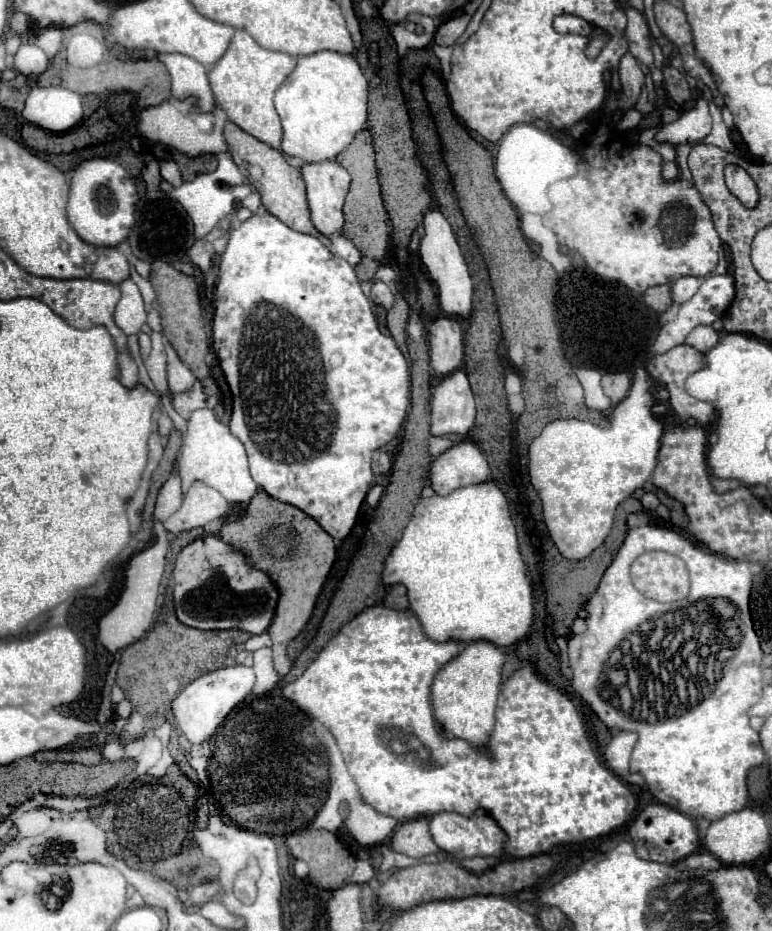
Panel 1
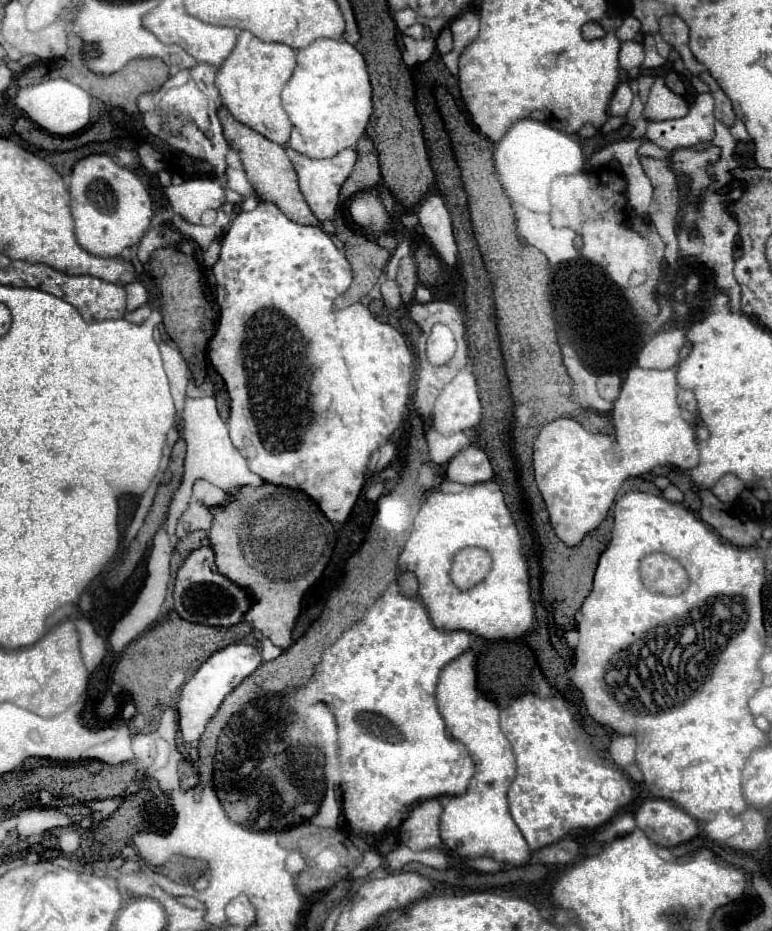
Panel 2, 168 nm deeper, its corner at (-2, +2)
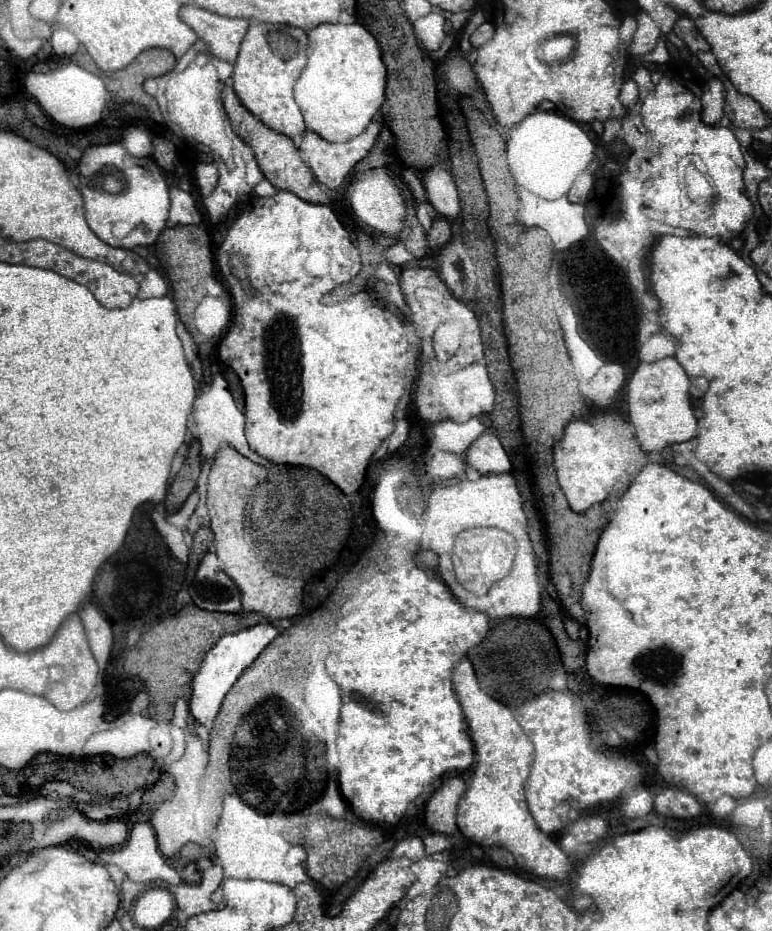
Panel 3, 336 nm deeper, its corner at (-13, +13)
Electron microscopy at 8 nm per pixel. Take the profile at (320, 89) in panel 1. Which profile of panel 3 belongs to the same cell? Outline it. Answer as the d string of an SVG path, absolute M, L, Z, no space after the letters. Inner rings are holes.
M323 23L309 31L307 67L295 85L295 101L311 131L325 141L349 141L367 129L384 99L385 65L377 41L363 25Z

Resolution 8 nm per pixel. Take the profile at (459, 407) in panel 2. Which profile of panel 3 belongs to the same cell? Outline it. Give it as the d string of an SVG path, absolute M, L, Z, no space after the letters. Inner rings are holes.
M471 363L435 381L435 395L449 419L463 423L481 413L491 413L495 405L493 385L483 363Z

